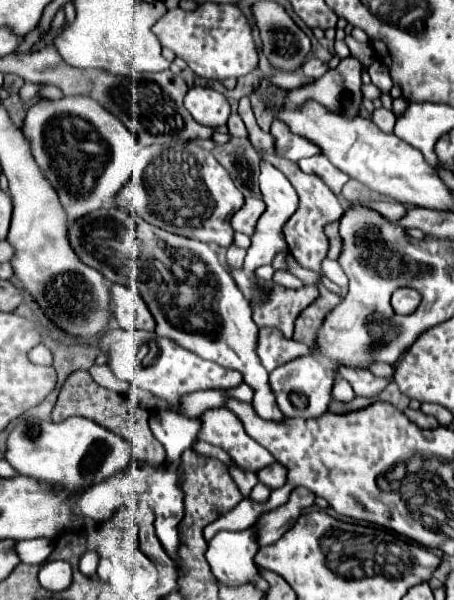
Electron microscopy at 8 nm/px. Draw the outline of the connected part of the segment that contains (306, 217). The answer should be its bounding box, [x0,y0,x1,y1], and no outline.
[239,96,343,272]

